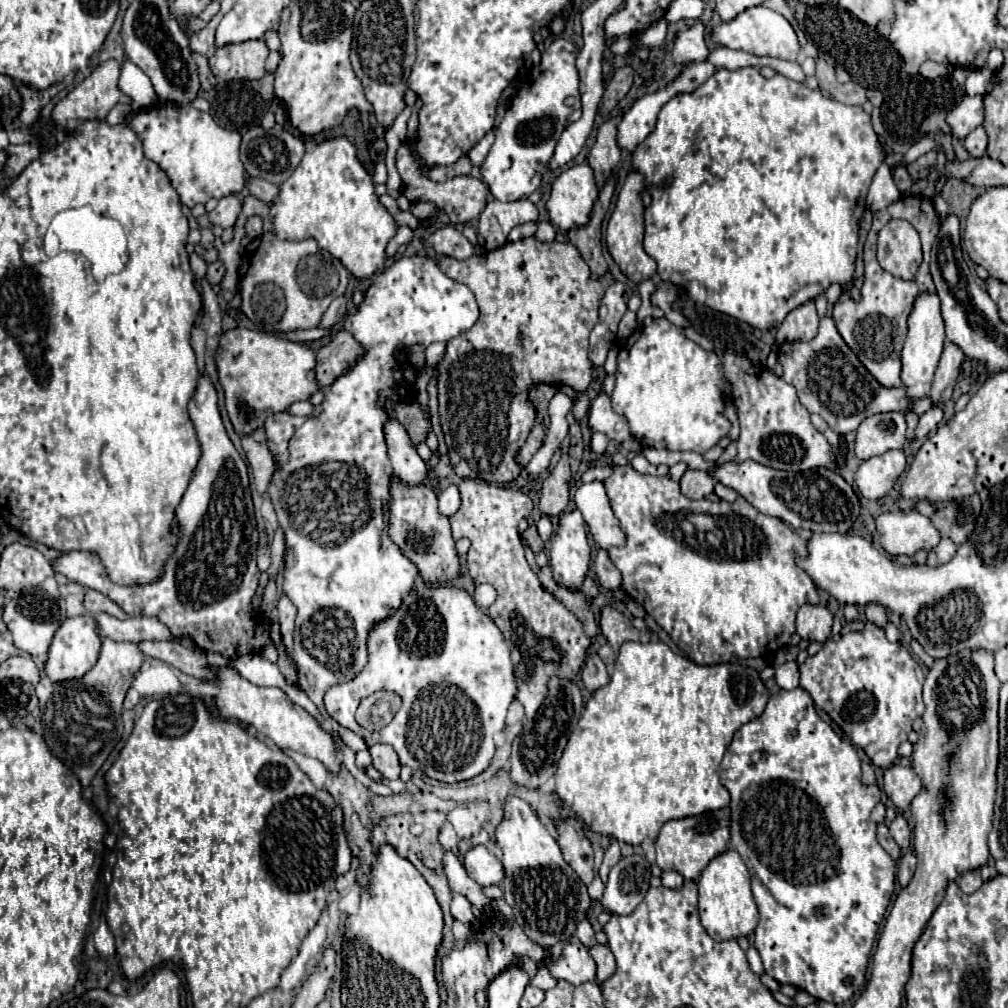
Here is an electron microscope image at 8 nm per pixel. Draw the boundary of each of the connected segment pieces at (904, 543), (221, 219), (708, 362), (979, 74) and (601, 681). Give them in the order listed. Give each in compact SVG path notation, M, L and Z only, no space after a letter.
M916 510L886 512L876 520L882 548L892 554L914 556L918 550L932 550L940 542L940 534L932 520Z
M232 194L232 196L222 198L218 206L210 212L210 222L222 228L230 228L236 224L240 212L242 212L242 200Z
M658 318L650 326L638 328L620 350L612 408L628 420L632 436L642 446L704 454L732 426L724 416L720 364L714 352L700 348L682 328Z
M988 66L972 70L964 84L966 94L986 94L992 88L992 78L994 78L994 72Z
M590 654L584 662L584 668L582 668L582 682L584 686L592 692L592 690L598 690L602 686L608 684L608 670L602 662L602 658L598 654Z

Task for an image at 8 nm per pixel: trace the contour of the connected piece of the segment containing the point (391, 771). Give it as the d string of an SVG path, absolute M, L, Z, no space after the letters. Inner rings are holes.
M376 744L370 748L374 768L386 778L386 780L398 780L401 772L400 760L396 752L388 744Z

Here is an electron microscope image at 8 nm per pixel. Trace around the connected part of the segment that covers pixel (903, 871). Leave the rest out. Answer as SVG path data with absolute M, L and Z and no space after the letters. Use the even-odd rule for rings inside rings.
M904 852L900 858L900 866L898 866L898 882L902 884L902 888L906 888L916 872L916 856L912 852Z

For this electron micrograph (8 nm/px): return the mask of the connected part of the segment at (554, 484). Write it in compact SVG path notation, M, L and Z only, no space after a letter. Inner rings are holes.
M562 452L560 462L556 468L550 472L550 476L542 484L542 494L540 494L540 512L552 518L558 518L566 506L568 506L568 482L570 482L570 466L568 466L568 456Z

